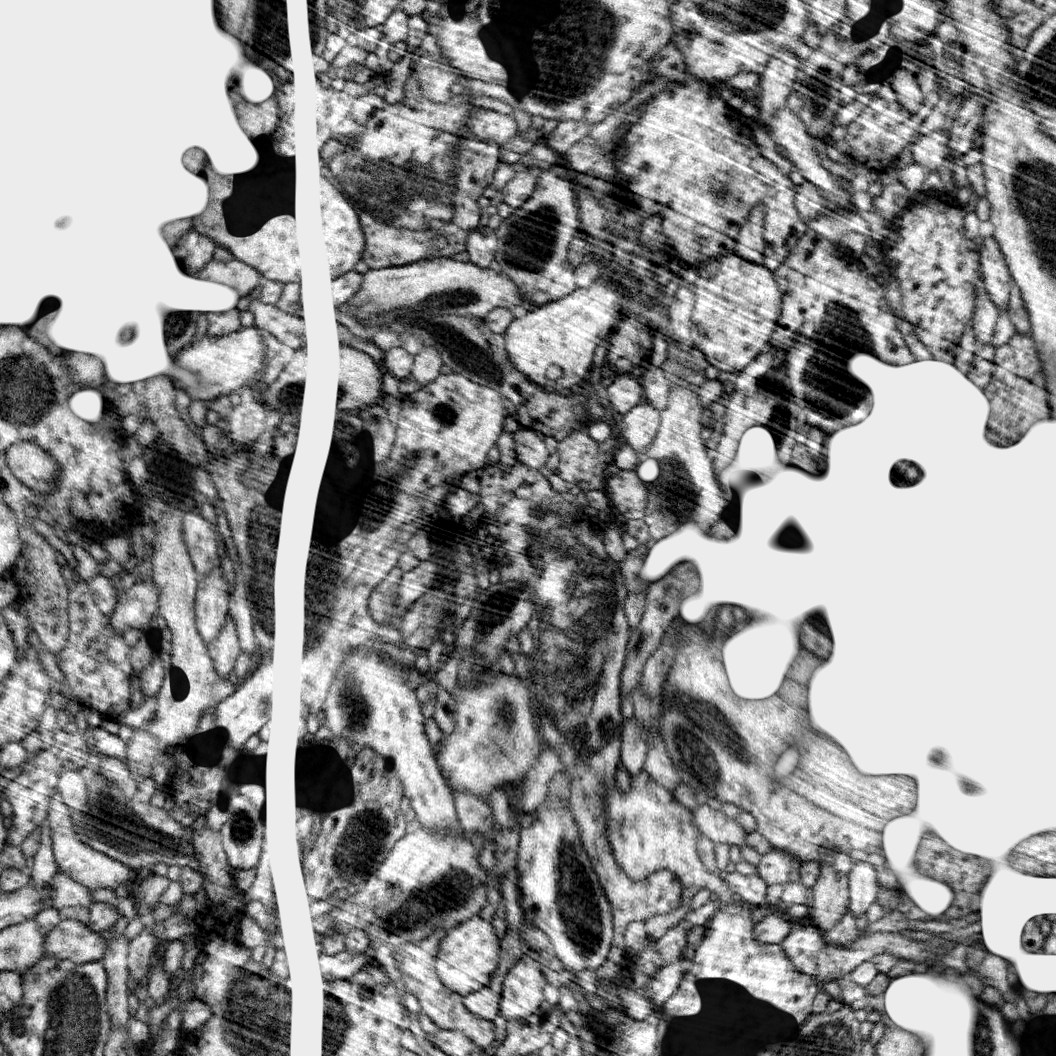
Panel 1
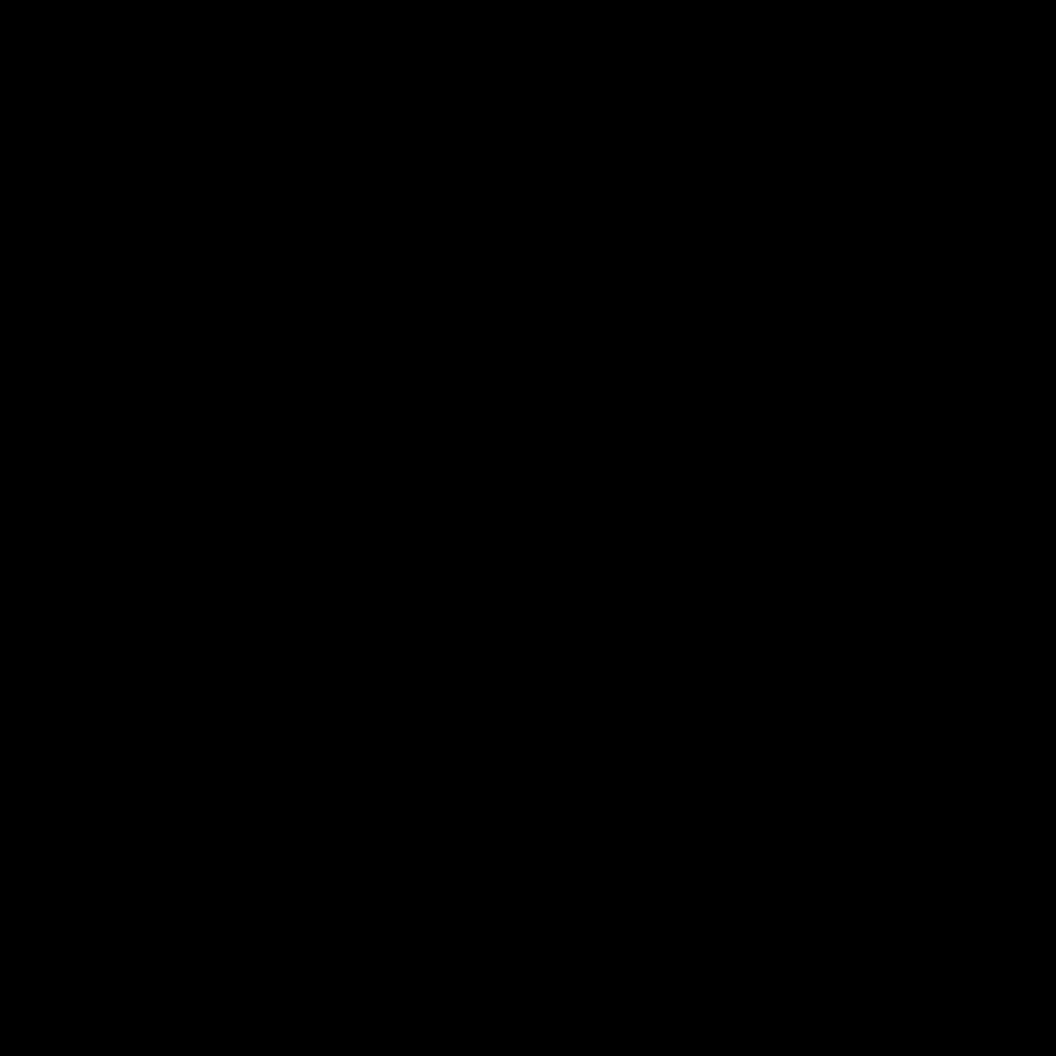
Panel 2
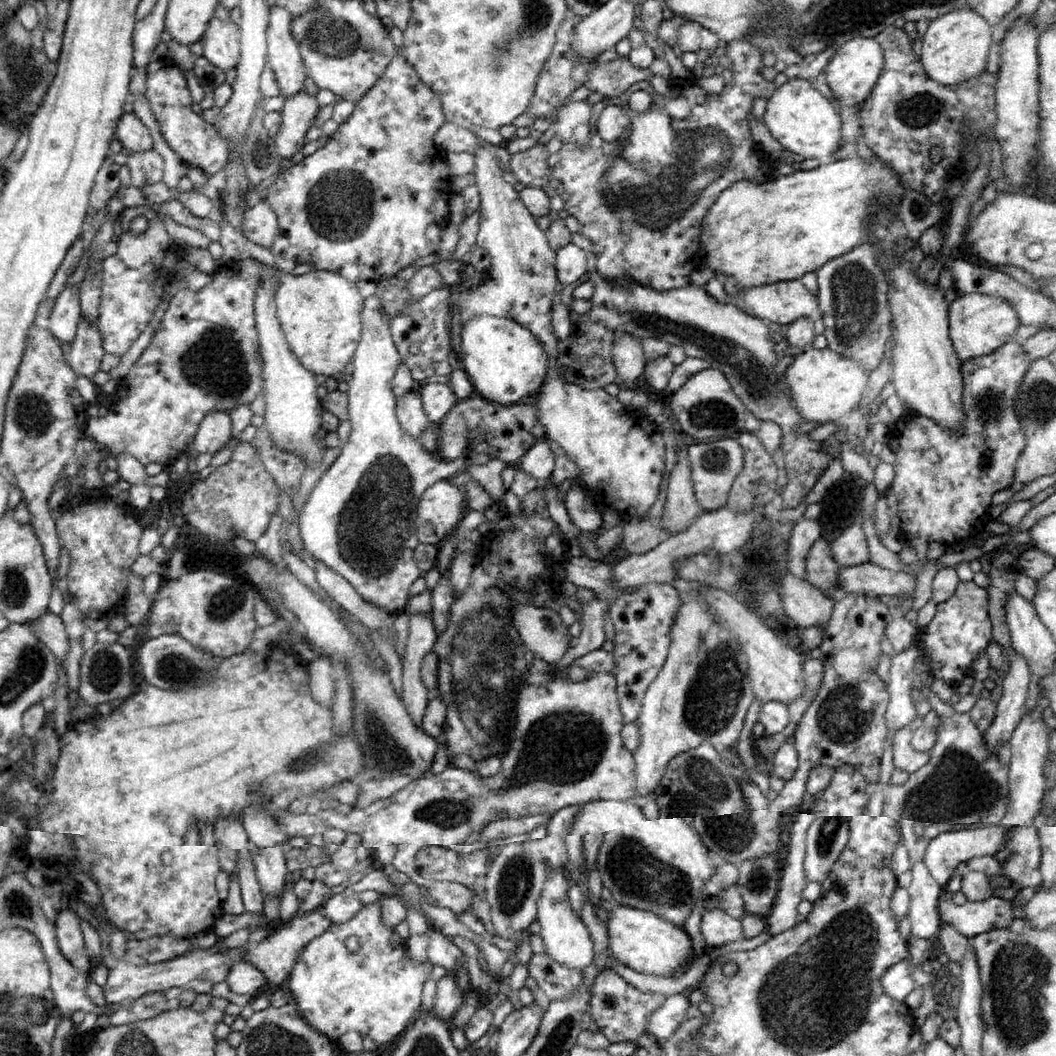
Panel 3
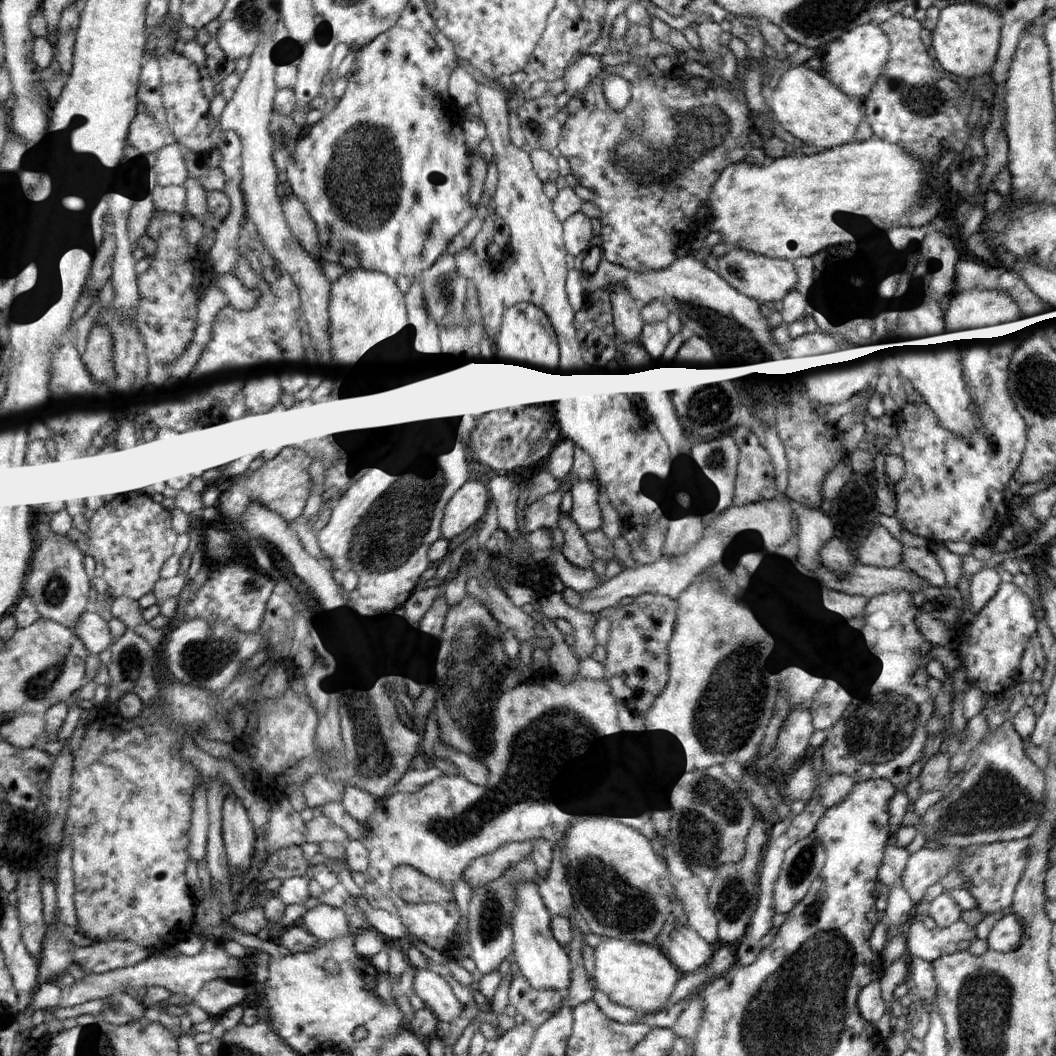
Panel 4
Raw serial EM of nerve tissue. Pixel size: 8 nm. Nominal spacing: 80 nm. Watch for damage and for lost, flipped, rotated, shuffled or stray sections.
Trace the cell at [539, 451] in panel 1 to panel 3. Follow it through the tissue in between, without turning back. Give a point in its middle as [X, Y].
[539, 463]

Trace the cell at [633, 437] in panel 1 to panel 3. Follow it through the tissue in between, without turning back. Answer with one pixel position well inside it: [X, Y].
[410, 412]

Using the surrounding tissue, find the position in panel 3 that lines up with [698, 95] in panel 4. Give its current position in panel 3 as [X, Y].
[700, 120]

